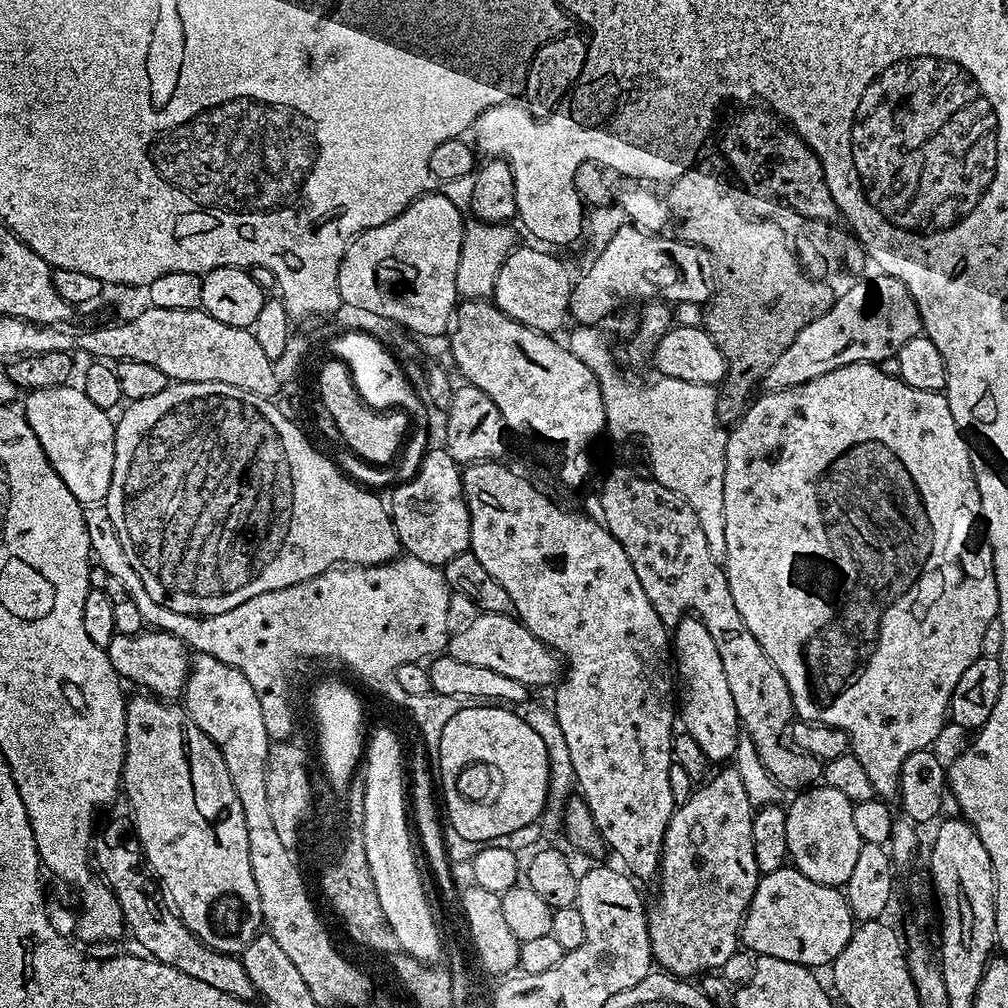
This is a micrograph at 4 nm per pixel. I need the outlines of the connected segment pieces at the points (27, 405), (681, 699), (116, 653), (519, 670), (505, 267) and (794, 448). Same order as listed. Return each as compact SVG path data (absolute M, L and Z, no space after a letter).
M59 384L53 388L33 388L27 393L22 407L22 415L27 420L30 430L38 438L50 466L62 478L64 485L74 494L74 498L82 506L98 504L108 499L110 478L114 474L114 442L116 441L116 425L113 417L105 409L94 406L90 398L86 398L83 387L72 388L68 384Z
M689 614L675 625L670 644L674 649L678 716L682 724L684 720L683 731L688 732L698 746L702 746L702 754L706 754L709 762L731 761L742 733L740 715L734 706L734 697L726 683L726 670L722 670L722 658L718 654L718 646L714 646L714 638L710 638L710 630L706 630L701 620Z
M142 630L134 635L115 633L105 652L121 679L136 682L159 699L176 700L183 695L191 667L190 652L176 635L159 630Z
M480 612L465 628L451 633L448 638L447 655L458 662L467 662L470 666L482 666L494 670L505 678L514 678L529 686L535 684L555 685L562 675L562 661L551 648L546 647L515 616L503 616L493 612Z
M518 246L507 256L495 279L492 302L496 308L524 326L553 335L568 320L569 296L574 280L562 261L546 253L549 251L545 249L536 248Z
M874 364L842 366L838 370L830 370L830 374L822 374L822 378L810 378L810 382L802 382L798 386L790 386L786 390L764 392L757 395L749 403L743 416L728 432L726 470L724 471L724 513L726 514L726 554L722 561L722 567L724 573L728 575L728 585L730 586L730 594L734 598L734 606L738 606L738 614L742 614L742 622L746 622L750 634L754 634L754 638L758 638L762 650L766 650L766 658L770 658L770 662L774 662L774 666L778 666L778 674L782 674L782 678L786 680L786 686L790 688L793 713L801 721L810 724L825 724L842 730L848 735L852 755L858 758L858 762L862 762L862 767L866 769L866 775L870 777L873 793L880 798L895 797L900 790L902 762L906 762L906 758L910 754L931 749L932 743L939 738L940 731L944 728L944 720L946 722L949 719L949 708L955 686L962 674L969 669L970 664L981 655L982 638L985 637L986 626L997 620L1000 611L1000 595L992 565L992 549L988 547L987 543L982 542L981 533L978 531L982 517L980 495L974 471L974 452L964 433L961 432L958 422L954 422L954 414L950 414L947 395L944 392L914 390L914 386L906 386L906 382L901 380L899 376L882 374L879 366Z

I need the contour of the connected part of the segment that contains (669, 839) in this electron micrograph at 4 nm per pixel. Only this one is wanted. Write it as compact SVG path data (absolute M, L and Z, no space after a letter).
M736 767L721 768L724 769L716 777L713 775L707 782L701 783L692 797L673 811L660 855L660 893L656 896L656 905L653 908L651 905L646 912L652 959L663 971L677 978L696 978L701 974L715 973L735 954L736 944L738 948L741 943L740 926L762 875L758 862L754 862L754 808L746 796Z

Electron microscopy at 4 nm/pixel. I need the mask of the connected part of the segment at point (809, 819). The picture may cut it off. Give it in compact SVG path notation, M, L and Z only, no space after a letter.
M823 786L803 789L797 796L800 797L786 808L786 842L791 863L801 874L814 882L843 886L854 871L858 850L861 846L858 829L854 826L852 800L846 798L846 794L841 794L838 790Z

